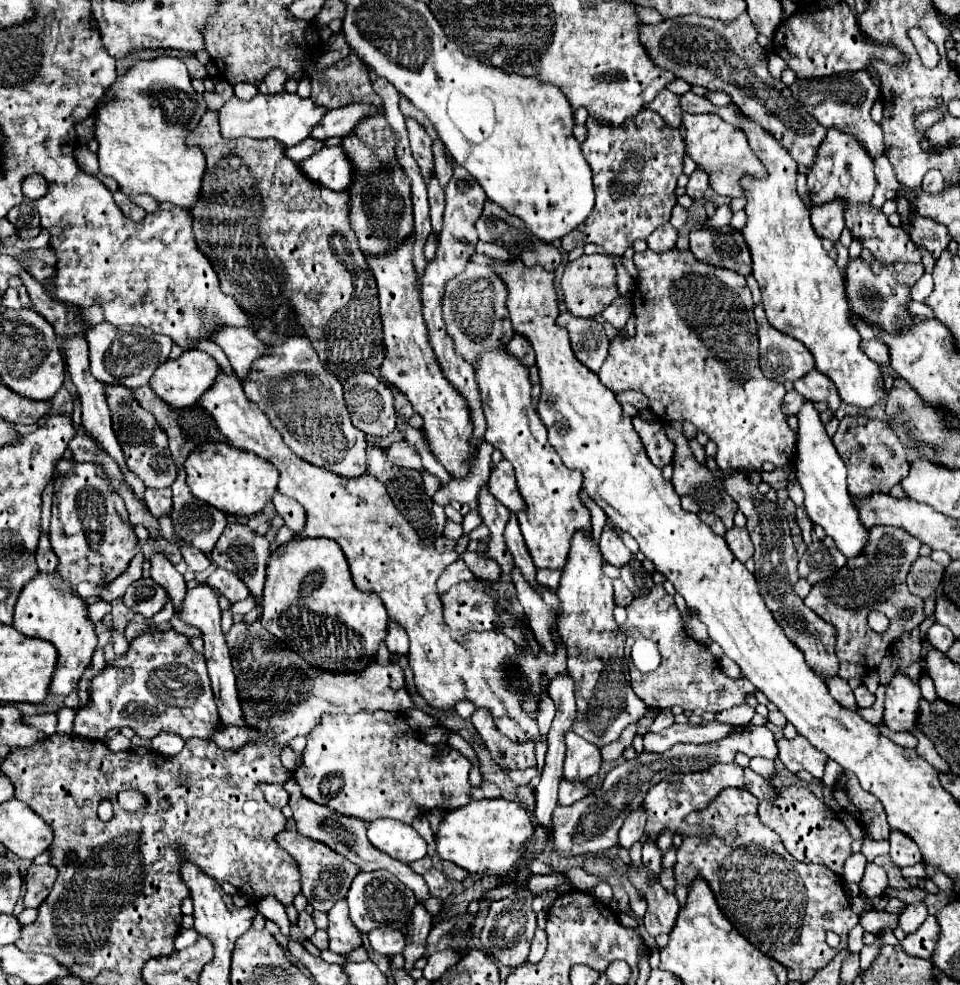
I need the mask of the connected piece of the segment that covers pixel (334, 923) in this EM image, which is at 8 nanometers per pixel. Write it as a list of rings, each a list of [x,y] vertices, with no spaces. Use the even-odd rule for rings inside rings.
[[[340,900],[330,912],[328,912],[328,936],[330,936],[330,950],[336,954],[348,954],[356,950],[362,944],[360,932],[354,928],[354,924],[348,918],[348,904],[346,900]]]

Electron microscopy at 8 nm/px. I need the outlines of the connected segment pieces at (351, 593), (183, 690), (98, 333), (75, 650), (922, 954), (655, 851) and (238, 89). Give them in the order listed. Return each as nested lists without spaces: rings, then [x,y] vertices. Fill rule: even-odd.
[[[294,538],[276,548],[268,560],[260,622],[314,668],[356,674],[376,656],[390,620],[378,596],[360,592],[354,586],[346,556],[334,540]]]
[[[154,630],[134,638],[128,654],[118,656],[92,680],[90,698],[90,706],[76,714],[74,734],[94,740],[104,740],[108,730],[122,726],[132,728],[142,738],[154,738],[164,730],[184,740],[210,740],[222,728],[206,658],[192,648],[184,634],[174,630]]]
[[[100,322],[86,332],[86,342],[90,346],[92,376],[102,384],[122,384],[128,388],[146,386],[154,370],[168,360],[172,340],[168,336],[156,334],[144,326],[116,328],[110,322]]]
[[[38,574],[34,580],[30,580],[24,590],[20,592],[20,598],[14,608],[14,622],[12,626],[30,638],[42,638],[50,642],[58,652],[56,670],[50,682],[50,694],[56,696],[68,696],[74,686],[78,684],[82,672],[90,666],[94,648],[98,644],[98,636],[94,630],[94,624],[88,618],[86,604],[80,596],[72,594],[62,578],[58,574]]]
[[[928,916],[924,920],[924,924],[914,932],[914,934],[908,934],[900,946],[906,954],[910,956],[918,956],[918,958],[930,958],[934,948],[936,948],[936,940],[938,940],[938,932],[940,932],[940,926],[936,922],[934,916]]]
[[[644,842],[644,848],[642,848],[642,862],[646,864],[646,868],[650,870],[650,874],[658,876],[660,874],[660,868],[662,868],[662,852],[660,848],[650,842]]]
[[[238,84],[238,86],[234,86],[234,92],[236,92],[236,96],[238,98],[244,98],[244,100],[250,100],[250,98],[254,98],[256,94],[258,94],[258,88],[254,86],[254,84]]]

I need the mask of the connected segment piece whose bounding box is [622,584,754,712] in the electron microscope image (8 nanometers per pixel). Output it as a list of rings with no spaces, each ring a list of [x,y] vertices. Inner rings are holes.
[[[656,584],[648,596],[632,600],[632,604],[626,608],[628,610],[628,620],[622,624],[622,630],[626,632],[626,648],[628,648],[628,668],[630,668],[630,678],[632,678],[632,688],[638,698],[644,700],[644,704],[652,710],[662,710],[662,708],[672,708],[672,706],[682,706],[684,710],[696,710],[702,708],[704,712],[720,712],[732,706],[738,706],[746,702],[746,696],[754,693],[754,686],[742,678],[742,680],[732,680],[728,678],[716,658],[710,654],[710,650],[692,640],[682,624],[680,610],[674,604],[674,598],[666,594],[666,590]],[[638,638],[648,638],[654,640],[654,644],[660,650],[662,662],[654,672],[640,672],[630,658],[630,646]]]

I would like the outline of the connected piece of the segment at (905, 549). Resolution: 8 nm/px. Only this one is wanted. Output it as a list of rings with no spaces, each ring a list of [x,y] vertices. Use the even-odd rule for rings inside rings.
[[[874,526],[868,534],[868,544],[862,554],[850,558],[838,576],[814,584],[810,594],[804,598],[804,604],[808,608],[820,608],[820,616],[840,630],[840,660],[854,662],[864,670],[876,670],[882,658],[890,652],[890,644],[904,632],[912,632],[924,620],[922,598],[910,594],[906,586],[906,574],[918,558],[922,544],[902,528],[892,526]],[[870,610],[880,610],[890,618],[890,628],[886,632],[878,634],[868,626]],[[902,610],[912,610],[912,620],[902,622],[898,618]]]

